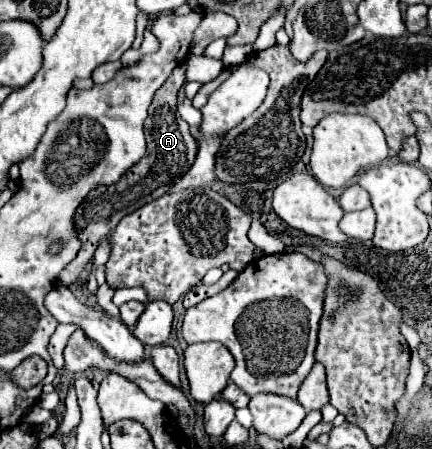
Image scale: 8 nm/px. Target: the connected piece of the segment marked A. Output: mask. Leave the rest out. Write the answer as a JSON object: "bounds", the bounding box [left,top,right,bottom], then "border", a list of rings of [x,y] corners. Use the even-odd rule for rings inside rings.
{"bounds":[59,66,197,286],"border":[[[177,66],[171,72],[171,76],[165,80],[165,84],[159,88],[157,96],[149,106],[149,116],[145,118],[145,140],[147,140],[149,162],[137,162],[113,186],[99,186],[91,190],[85,202],[81,202],[81,206],[77,208],[75,230],[77,230],[77,238],[81,240],[81,248],[75,260],[61,272],[59,282],[63,286],[69,286],[71,282],[77,280],[79,272],[93,258],[93,252],[97,250],[99,242],[105,236],[109,236],[109,232],[117,226],[117,222],[125,214],[131,214],[133,210],[139,210],[147,202],[159,198],[163,194],[163,188],[177,182],[177,178],[181,178],[181,174],[185,174],[193,164],[197,154],[197,142],[189,132],[189,124],[183,122],[181,116],[177,114],[177,92],[183,84],[185,84],[185,66]]]}

